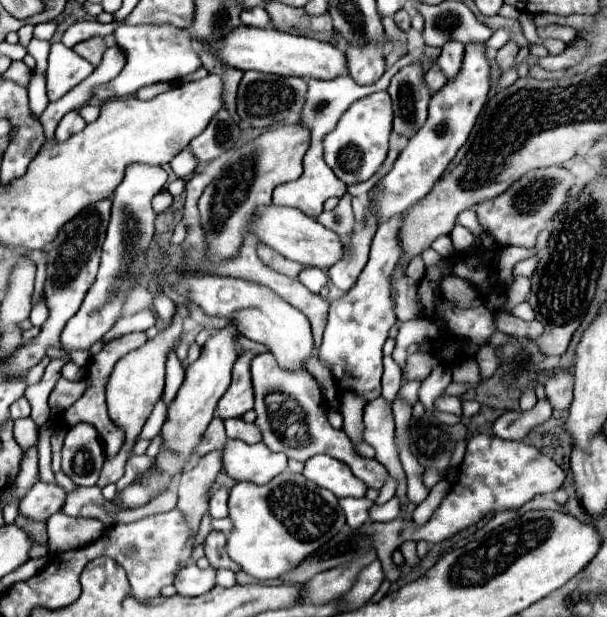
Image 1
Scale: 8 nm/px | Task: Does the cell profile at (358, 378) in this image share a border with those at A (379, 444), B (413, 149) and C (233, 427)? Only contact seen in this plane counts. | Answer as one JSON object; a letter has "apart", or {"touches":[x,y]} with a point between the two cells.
{"A":{"touches":[373,399]},"B":{"touches":[392,216]},"C":"apart"}

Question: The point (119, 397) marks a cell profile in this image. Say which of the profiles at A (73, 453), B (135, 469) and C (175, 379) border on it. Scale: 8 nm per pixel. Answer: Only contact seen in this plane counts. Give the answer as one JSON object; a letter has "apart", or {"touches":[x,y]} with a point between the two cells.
{"A":{"touches":[101,471]},"B":{"touches":[124,468]},"C":{"touches":[165,373]}}

